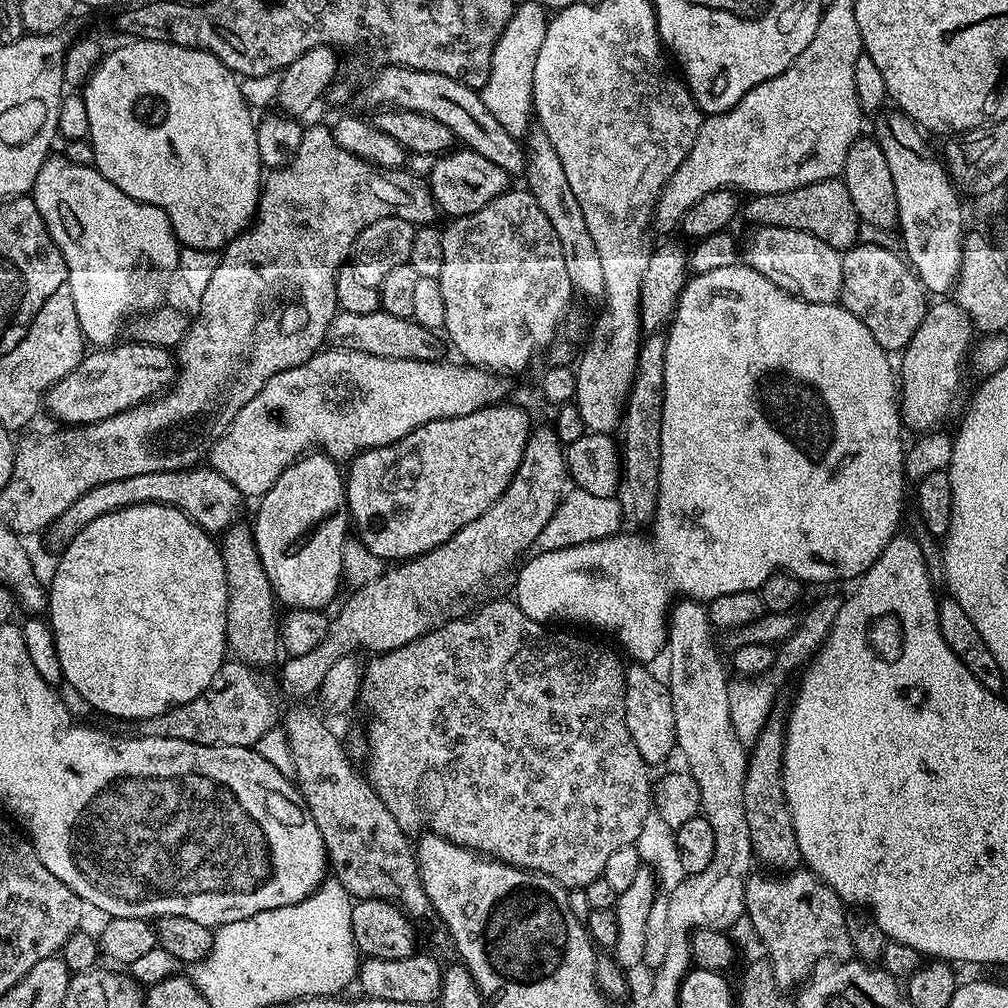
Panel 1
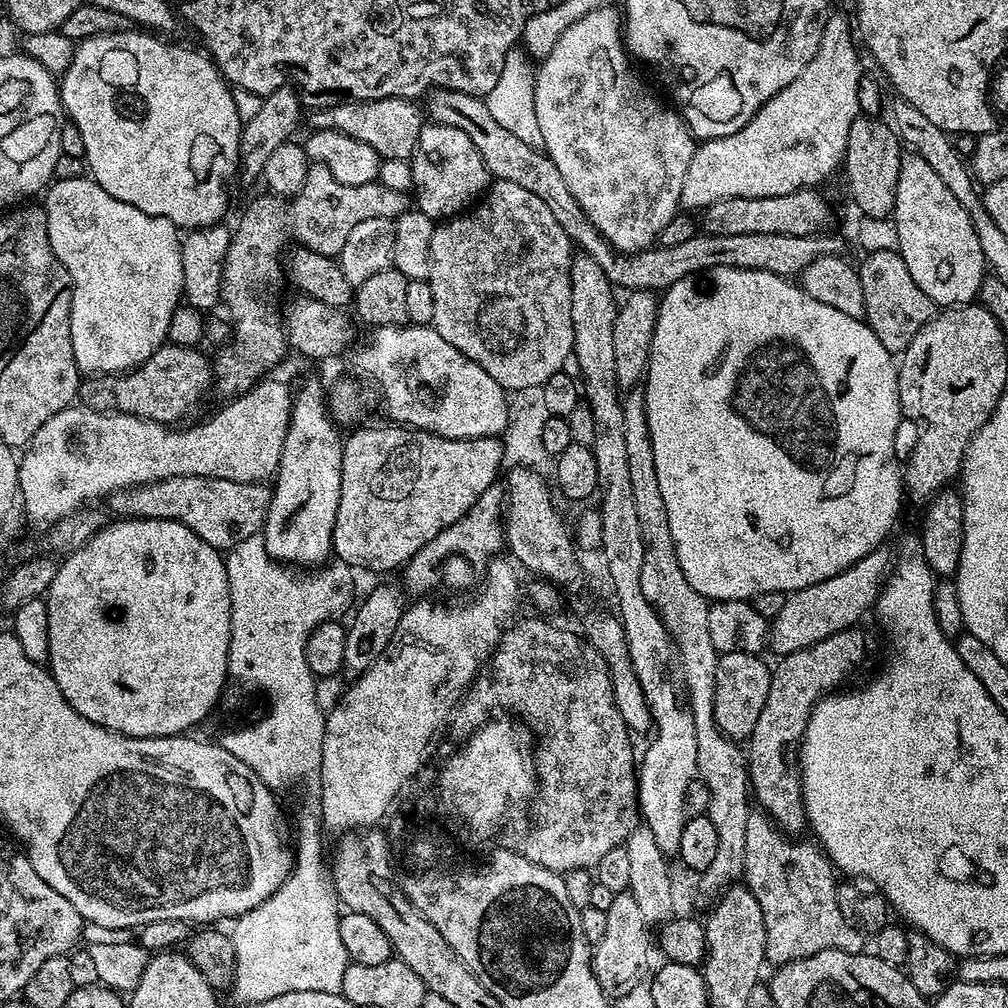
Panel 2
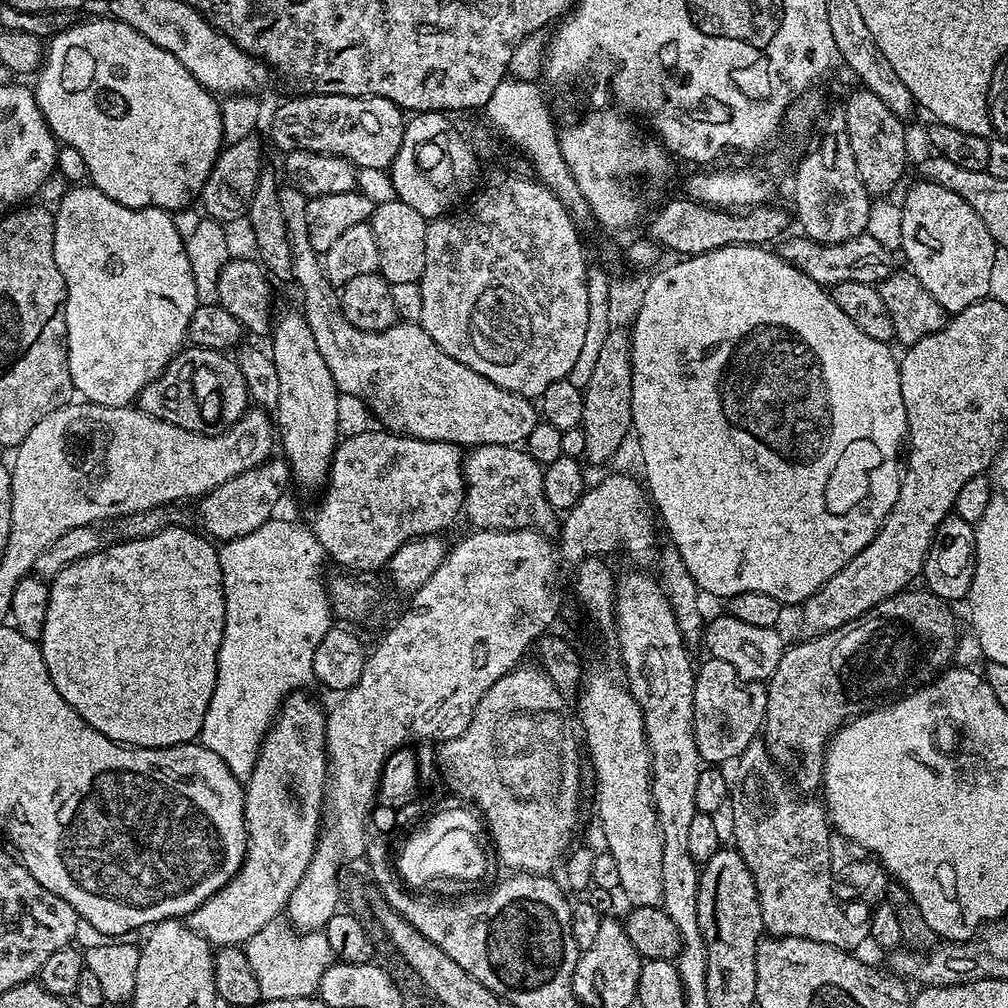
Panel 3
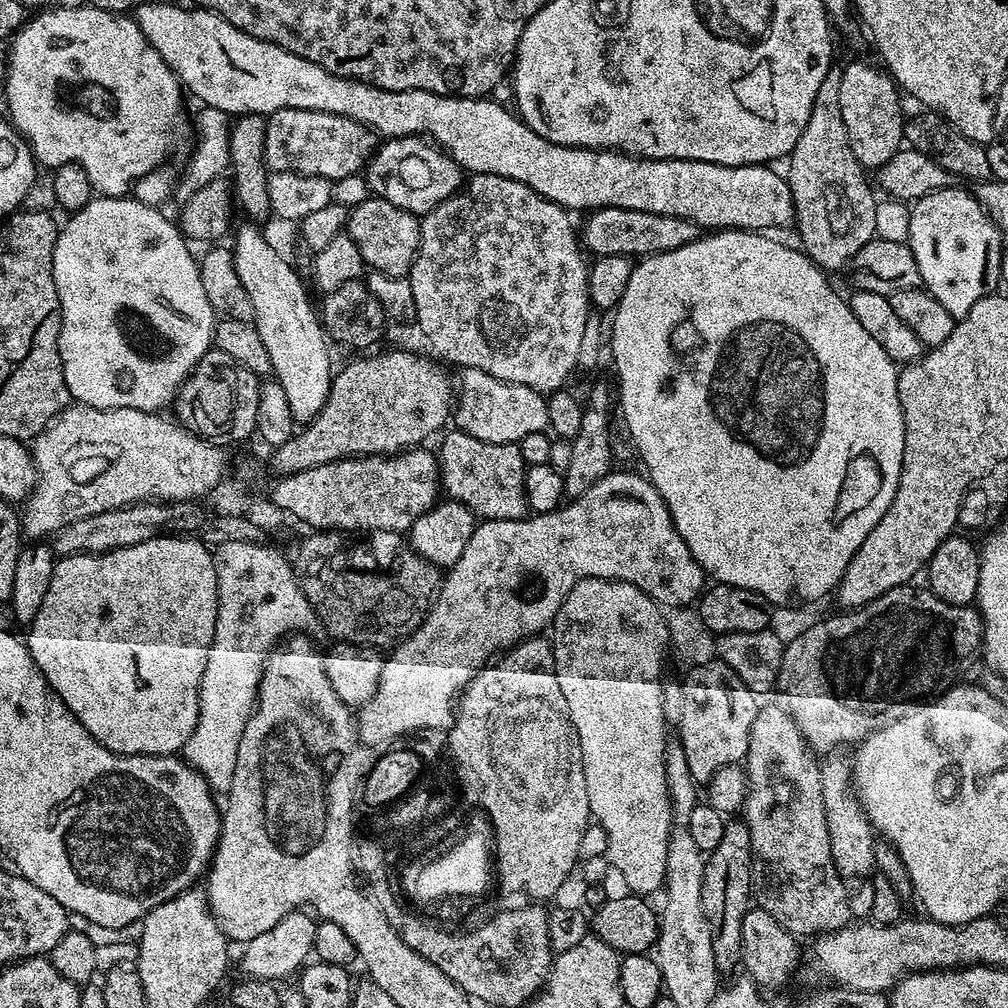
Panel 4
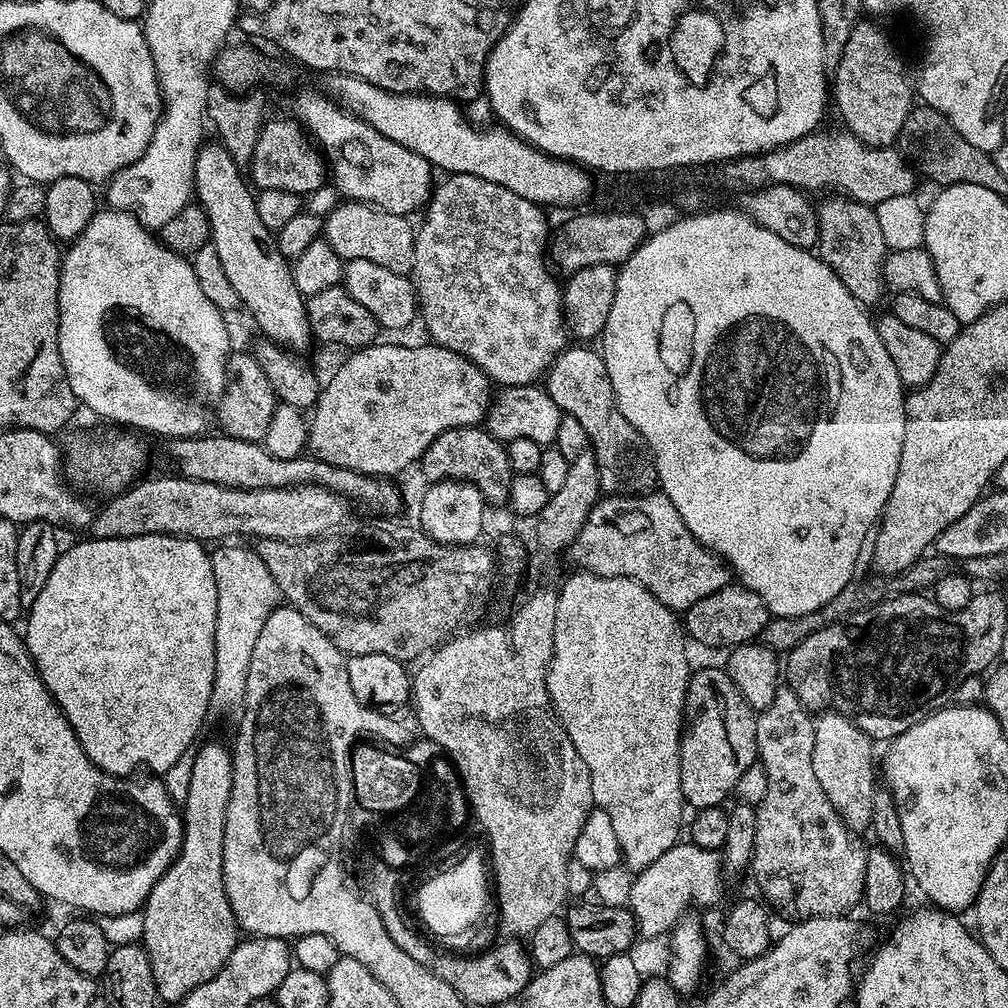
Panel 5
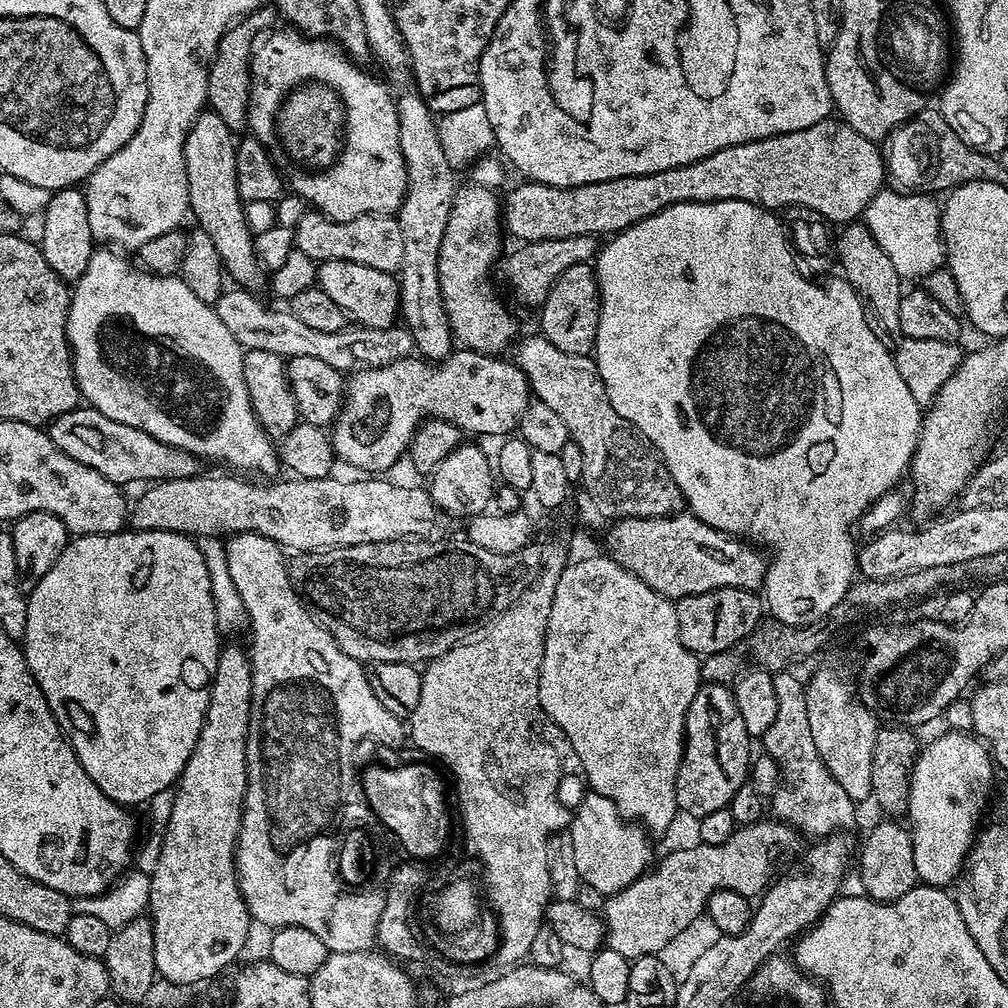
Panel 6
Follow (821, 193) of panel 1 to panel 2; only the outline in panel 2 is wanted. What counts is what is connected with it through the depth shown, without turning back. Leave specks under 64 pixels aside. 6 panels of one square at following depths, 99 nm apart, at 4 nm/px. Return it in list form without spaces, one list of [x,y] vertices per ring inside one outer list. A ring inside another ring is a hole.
[[[800,188],[796,192],[791,192],[790,194],[778,194],[778,198],[726,198],[725,200],[715,200],[710,207],[703,209],[702,216],[704,216],[704,224],[702,220],[702,228],[705,233],[713,232],[714,234],[786,234],[787,236],[819,236],[825,230],[831,229],[828,228],[832,224],[832,208],[827,204],[826,201],[823,200],[822,197],[819,196],[819,191],[810,189],[810,188]]]

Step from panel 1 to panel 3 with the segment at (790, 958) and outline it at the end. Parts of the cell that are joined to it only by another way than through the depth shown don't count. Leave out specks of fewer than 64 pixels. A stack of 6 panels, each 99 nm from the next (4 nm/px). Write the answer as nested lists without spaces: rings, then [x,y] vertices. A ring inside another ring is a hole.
[[[754,739],[746,746],[738,767],[740,781],[735,781],[730,792],[732,836],[756,883],[765,933],[810,938],[835,948],[856,950],[866,940],[866,932],[848,921],[832,889],[832,836],[825,805],[816,798],[802,798],[770,758],[763,739]]]

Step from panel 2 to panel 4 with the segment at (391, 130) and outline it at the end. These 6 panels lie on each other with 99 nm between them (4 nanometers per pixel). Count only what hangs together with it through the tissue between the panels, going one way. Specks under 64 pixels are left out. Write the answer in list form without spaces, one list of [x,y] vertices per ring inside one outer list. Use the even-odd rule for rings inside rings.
[[[287,108],[273,112],[267,121],[264,161],[269,173],[297,172],[335,182],[359,173],[378,147],[377,133],[342,114]]]

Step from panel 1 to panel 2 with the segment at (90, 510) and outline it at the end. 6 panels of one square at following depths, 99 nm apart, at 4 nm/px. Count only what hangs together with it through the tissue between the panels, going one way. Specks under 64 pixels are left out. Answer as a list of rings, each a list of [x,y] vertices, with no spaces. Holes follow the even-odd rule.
[[[179,476],[133,488],[119,488],[107,497],[106,508],[116,518],[173,520],[194,530],[202,542],[227,550],[263,529],[271,501],[272,489],[264,482],[251,484],[213,476]]]

